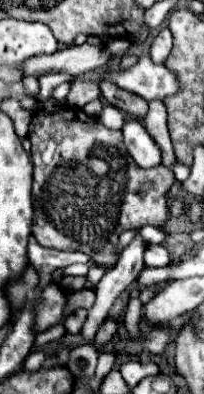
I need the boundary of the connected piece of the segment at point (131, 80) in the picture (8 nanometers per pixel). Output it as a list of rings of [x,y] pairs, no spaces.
[[[141,55],[137,63],[129,69],[107,71],[101,79],[115,83],[117,87],[135,93],[147,101],[165,99],[167,95],[175,95],[179,91],[179,83],[167,67],[153,63],[147,55]]]

